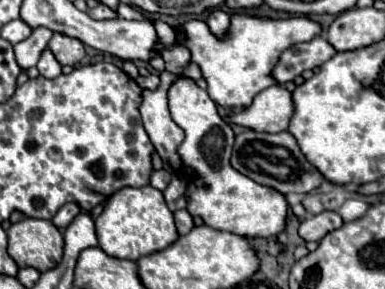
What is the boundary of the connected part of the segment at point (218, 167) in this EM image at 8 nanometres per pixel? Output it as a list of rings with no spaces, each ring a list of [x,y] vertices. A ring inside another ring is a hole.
[[[175,41],[173,45],[165,47],[161,57],[165,61],[165,69],[177,77],[169,91],[169,111],[173,121],[185,131],[185,141],[179,147],[179,155],[183,159],[185,179],[189,183],[187,211],[191,215],[199,215],[213,229],[231,231],[245,237],[271,237],[279,233],[285,227],[287,201],[275,189],[263,187],[231,167],[229,157],[235,139],[233,129],[219,117],[217,105],[207,91],[199,89],[193,79],[185,77],[185,69],[191,63],[191,53],[187,47]]]

